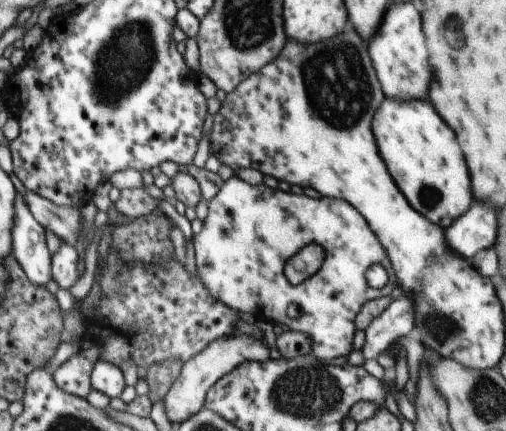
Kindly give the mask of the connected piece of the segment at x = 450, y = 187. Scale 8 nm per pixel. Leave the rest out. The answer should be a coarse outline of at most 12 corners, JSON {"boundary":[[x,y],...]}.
{"boundary":[[385,97],[372,133],[412,209],[440,227],[472,189],[428,101]]}

